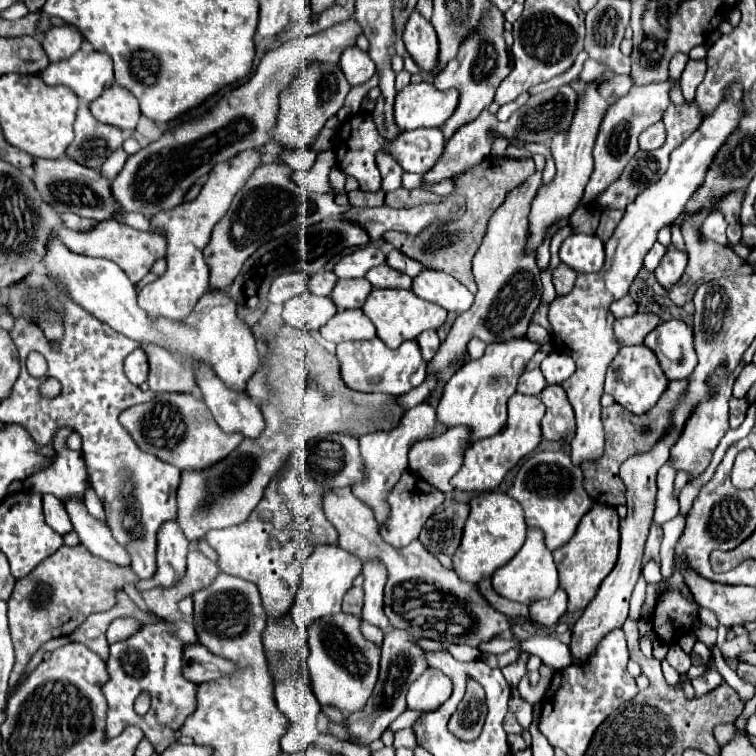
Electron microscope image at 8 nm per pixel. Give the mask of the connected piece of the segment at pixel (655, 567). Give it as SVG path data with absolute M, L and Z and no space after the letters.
M650 560L646 566L644 566L644 578L648 584L658 584L662 580L662 574L660 574L660 564Z

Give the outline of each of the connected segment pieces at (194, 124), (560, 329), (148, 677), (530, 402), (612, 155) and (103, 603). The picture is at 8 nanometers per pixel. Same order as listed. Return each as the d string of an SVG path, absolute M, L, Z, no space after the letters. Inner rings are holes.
M356 20L334 24L332 28L314 36L300 36L266 52L258 70L240 86L228 90L204 116L182 122L166 130L156 142L128 156L122 172L112 182L112 198L124 212L140 212L154 216L162 210L176 208L188 188L206 176L214 164L232 158L248 148L262 148L272 142L268 130L274 128L278 116L278 96L302 70L316 62L338 62L344 48L354 44L356 34L362 32Z
M732 82L724 90L724 98L720 104L702 120L700 128L680 144L672 156L666 174L652 186L648 186L632 204L628 204L624 218L616 226L612 238L606 242L606 262L600 272L594 274L578 274L576 286L570 294L558 296L550 304L548 320L552 326L554 349L567 353L576 362L576 372L568 378L562 388L568 394L568 400L576 412L576 436L572 440L572 460L580 464L582 460L594 460L604 450L604 428L600 420L600 398L604 394L604 376L606 370L620 352L620 344L614 336L610 304L628 294L628 288L636 274L642 268L642 260L646 252L656 242L656 234L662 226L670 226L686 208L692 192L704 184L704 172L708 172L708 164L716 158L716 152L724 146L724 140L732 136L734 128L738 128L740 120L748 114L742 102L742 84Z
M146 624L132 638L110 646L106 670L112 678L112 684L102 684L102 692L108 700L108 738L118 736L126 726L132 724L142 728L144 736L154 744L156 752L172 746L176 742L174 732L178 732L186 716L196 706L196 684L182 676L182 646L176 646L176 636L170 634L168 628ZM142 690L148 690L152 696L152 704L146 716L134 712L134 700Z
M514 394L508 400L508 422L502 432L498 432L492 438L484 438L472 444L472 448L466 450L462 468L452 476L450 484L454 490L468 490L468 492L488 492L500 486L504 480L506 472L518 464L526 454L530 454L542 438L540 432L540 420L544 416L544 404L538 396L524 396L524 394Z
M666 80L660 84L648 84L648 86L632 86L632 90L620 98L604 116L600 124L600 132L594 146L594 172L590 176L590 182L584 190L584 200L580 200L580 206L588 206L590 202L596 202L600 192L612 184L612 180L618 180L624 166L630 162L630 158L640 150L638 148L638 134L648 128L650 124L658 122L662 118L662 112L668 108L668 90L678 80Z
M82 544L60 546L36 570L16 580L14 592L8 600L8 624L16 650L16 664L10 672L8 684L14 686L20 680L28 660L42 644L52 638L70 634L74 628L72 622L80 626L86 616L110 610L116 604L116 590L126 582L136 582L136 576L130 568L120 568L100 560L98 556L92 556Z

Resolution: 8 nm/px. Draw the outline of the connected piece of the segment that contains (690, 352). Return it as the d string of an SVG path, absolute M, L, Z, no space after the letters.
M666 320L652 330L644 344L656 354L668 380L688 378L696 368L696 348L692 326L684 320Z

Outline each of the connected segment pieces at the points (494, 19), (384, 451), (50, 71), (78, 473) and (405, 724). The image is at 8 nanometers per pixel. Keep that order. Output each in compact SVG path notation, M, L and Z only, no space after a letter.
M492 6L492 16L484 24L484 30L480 30L480 34L470 36L468 40L464 40L464 44L460 46L458 56L454 60L450 60L446 64L446 68L440 70L440 74L434 80L434 86L438 90L456 88L460 92L460 102L458 102L456 112L450 116L450 120L444 122L444 128L440 128L444 132L446 140L452 138L452 134L462 124L472 122L484 108L488 108L492 104L496 88L510 74L510 56L508 56L508 46L502 38L502 30L504 30L502 22L504 22L504 16L500 14L500 10L496 10Z
M422 402L412 410L408 410L396 428L388 432L370 432L360 436L360 456L364 458L364 480L360 484L354 484L352 492L356 498L360 498L364 504L372 508L378 528L384 526L384 520L388 520L388 492L392 492L396 480L400 480L402 472L406 470L406 454L410 450L410 444L428 438L436 428L438 428L436 410L430 404Z
M78 50L68 60L52 62L40 76L50 86L62 84L72 88L76 96L86 102L96 100L110 84L114 84L110 56L96 50Z
M60 428L52 438L52 446L56 448L56 462L44 470L42 474L32 474L24 480L24 490L54 494L60 500L68 500L70 496L84 496L86 488L86 468L80 452L68 448L66 440L72 432L68 428Z
M406 710L402 716L398 716L398 718L394 720L394 724L390 726L390 730L392 730L392 732L396 732L396 730L400 730L400 728L410 728L410 726L418 720L418 716L420 716L420 712Z

